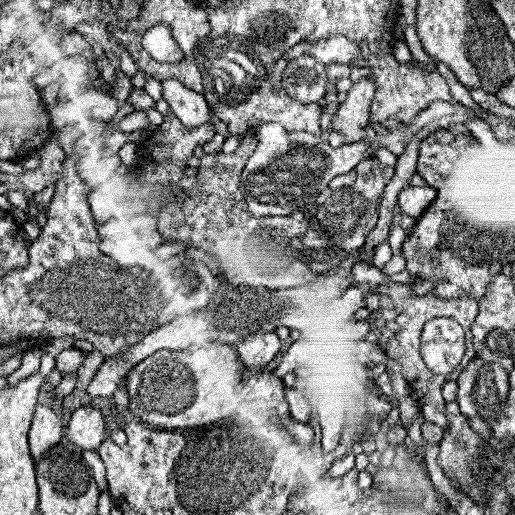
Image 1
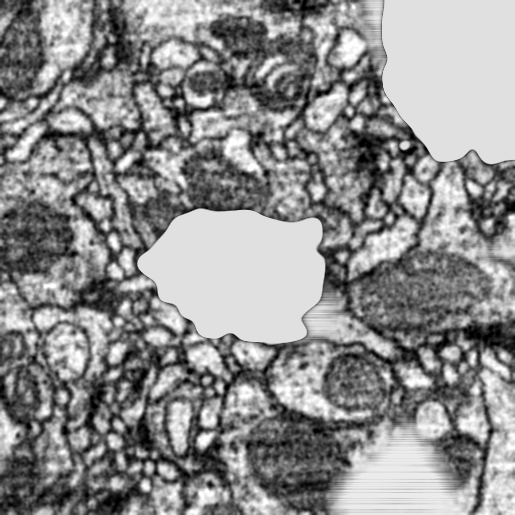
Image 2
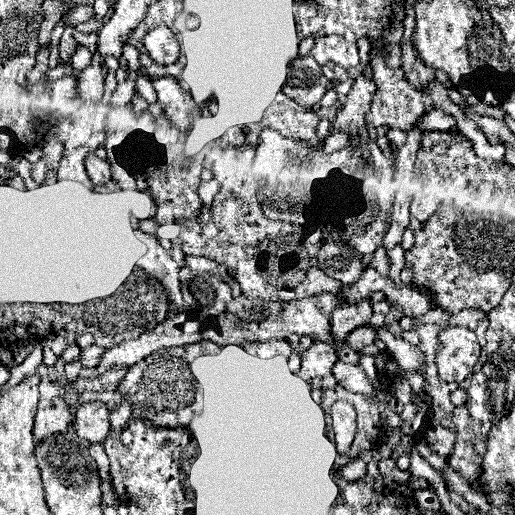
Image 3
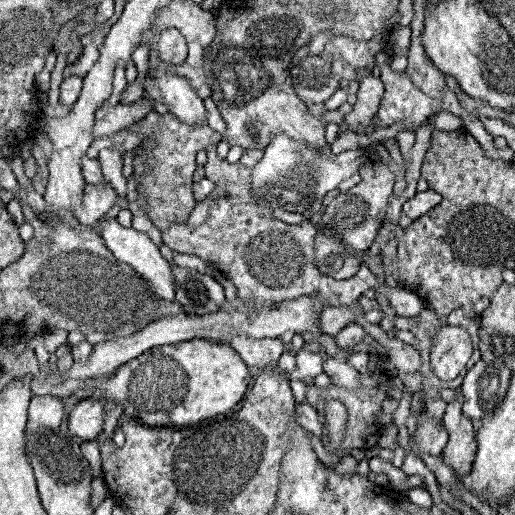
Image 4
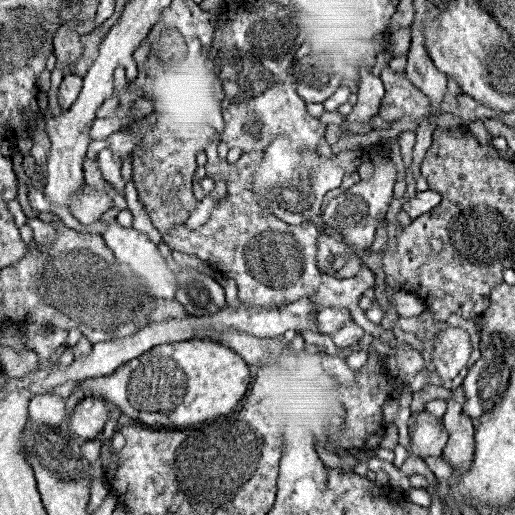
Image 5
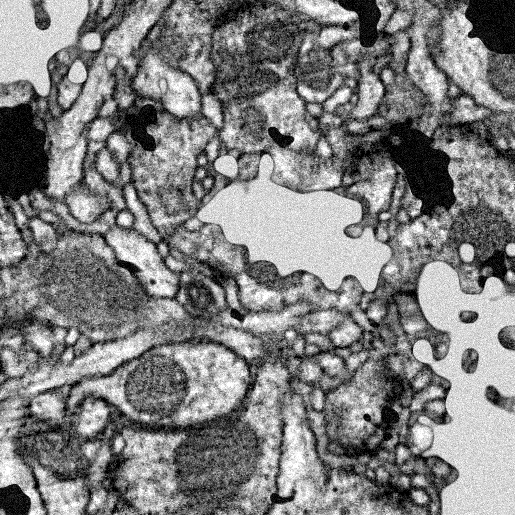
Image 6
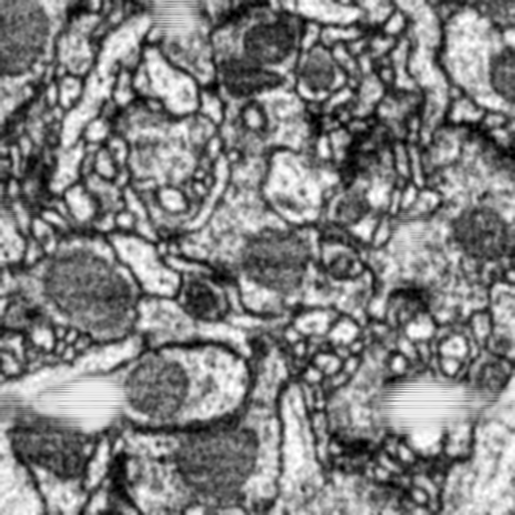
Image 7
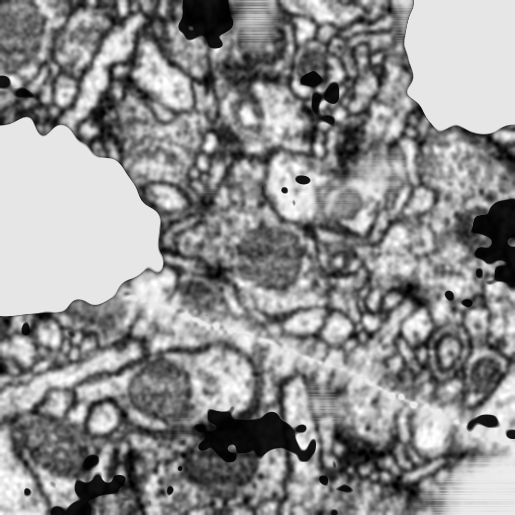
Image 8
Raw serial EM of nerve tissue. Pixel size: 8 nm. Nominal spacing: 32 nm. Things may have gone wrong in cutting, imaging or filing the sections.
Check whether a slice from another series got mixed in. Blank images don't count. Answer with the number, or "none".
none

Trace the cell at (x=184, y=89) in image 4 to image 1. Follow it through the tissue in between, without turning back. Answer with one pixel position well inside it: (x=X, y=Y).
(x=192, y=109)

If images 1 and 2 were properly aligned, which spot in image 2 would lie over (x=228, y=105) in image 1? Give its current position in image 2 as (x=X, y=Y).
(x=282, y=111)

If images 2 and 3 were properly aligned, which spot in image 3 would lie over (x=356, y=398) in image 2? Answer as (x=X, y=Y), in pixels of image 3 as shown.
(x=166, y=400)

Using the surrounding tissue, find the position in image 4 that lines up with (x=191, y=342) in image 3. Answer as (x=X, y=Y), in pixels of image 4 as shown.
(x=183, y=340)

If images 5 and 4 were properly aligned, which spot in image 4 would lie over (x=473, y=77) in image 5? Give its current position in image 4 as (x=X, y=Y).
(x=473, y=77)

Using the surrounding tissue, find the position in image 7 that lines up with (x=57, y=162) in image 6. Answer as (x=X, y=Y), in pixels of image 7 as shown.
(x=57, y=162)

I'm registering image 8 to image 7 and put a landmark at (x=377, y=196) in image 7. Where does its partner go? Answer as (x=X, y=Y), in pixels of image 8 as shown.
(x=372, y=194)

